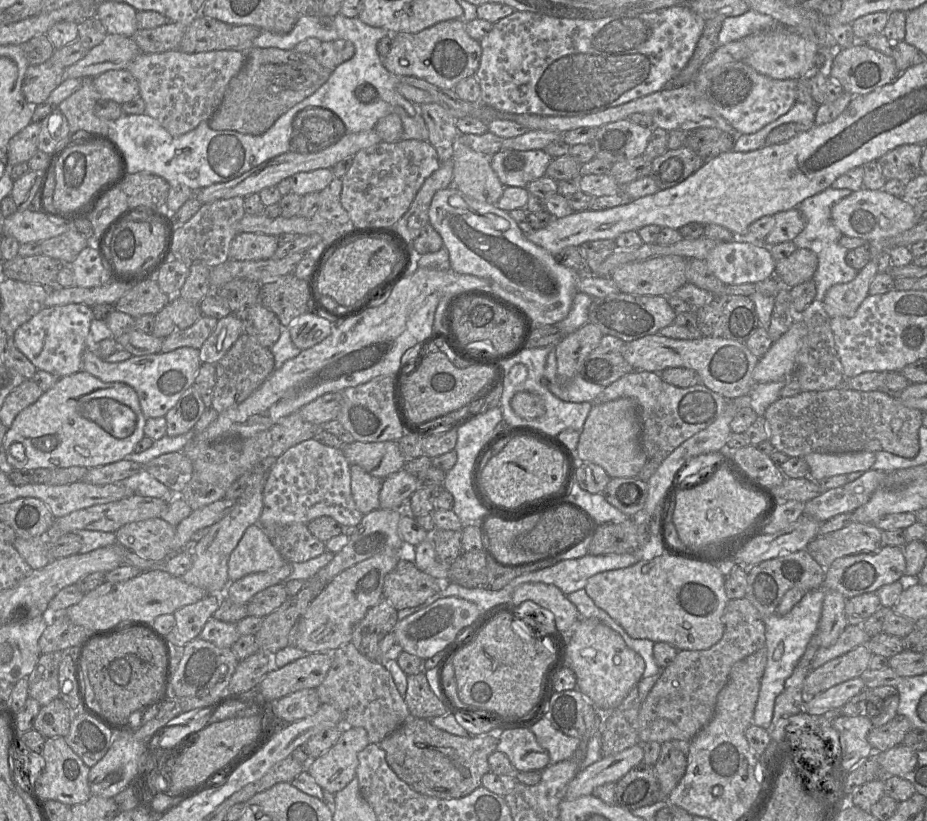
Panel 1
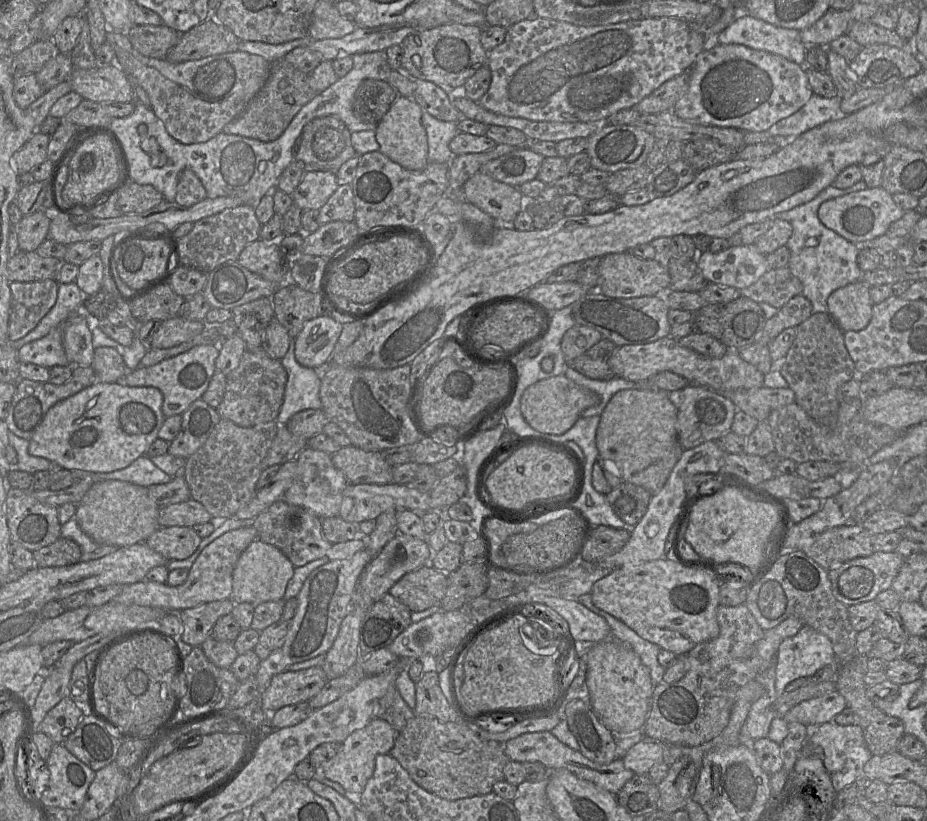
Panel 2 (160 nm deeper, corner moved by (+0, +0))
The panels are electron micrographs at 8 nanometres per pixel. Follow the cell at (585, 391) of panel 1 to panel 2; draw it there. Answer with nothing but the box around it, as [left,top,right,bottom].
[564,361,637,417]

